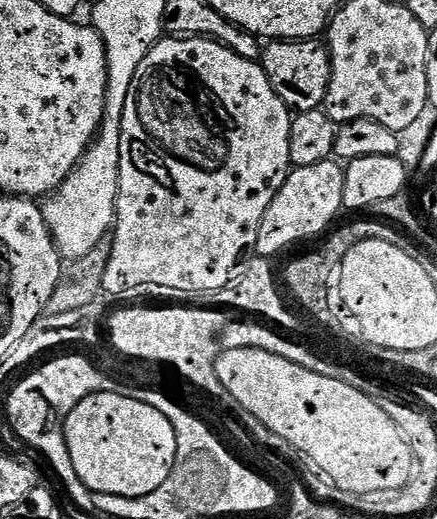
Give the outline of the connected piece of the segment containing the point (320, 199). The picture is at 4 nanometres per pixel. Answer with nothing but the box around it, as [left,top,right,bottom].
[257,160,346,258]

